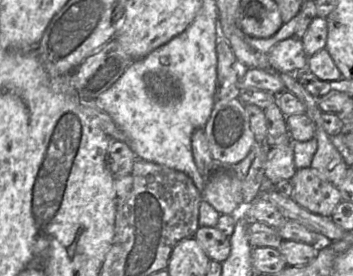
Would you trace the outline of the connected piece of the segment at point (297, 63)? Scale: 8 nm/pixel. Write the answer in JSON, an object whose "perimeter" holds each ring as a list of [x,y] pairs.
{"perimeter":[[[292,36],[279,41],[267,53],[274,72],[290,73],[296,69],[307,67],[308,57],[300,38]]]}

